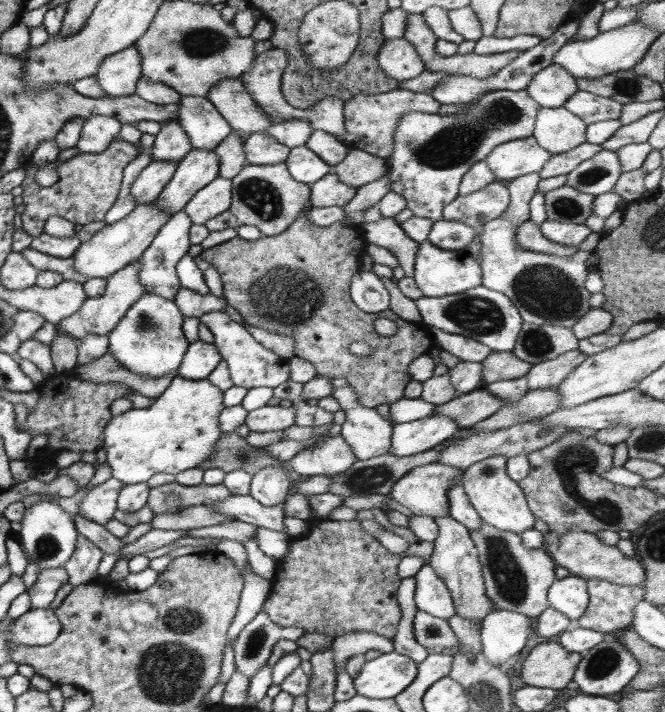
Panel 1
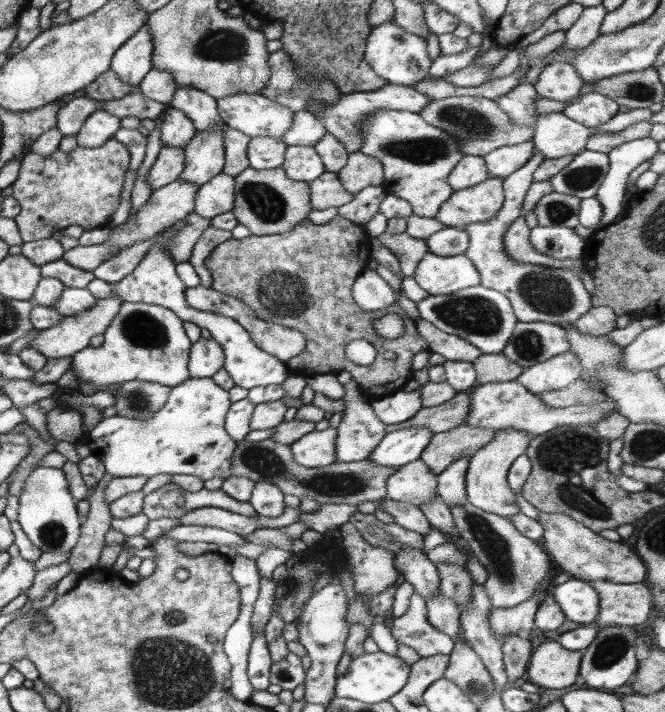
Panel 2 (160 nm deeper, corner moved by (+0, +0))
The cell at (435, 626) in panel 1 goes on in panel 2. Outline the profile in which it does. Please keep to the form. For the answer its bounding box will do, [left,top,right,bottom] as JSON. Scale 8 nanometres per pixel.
[393,592,456,657]

